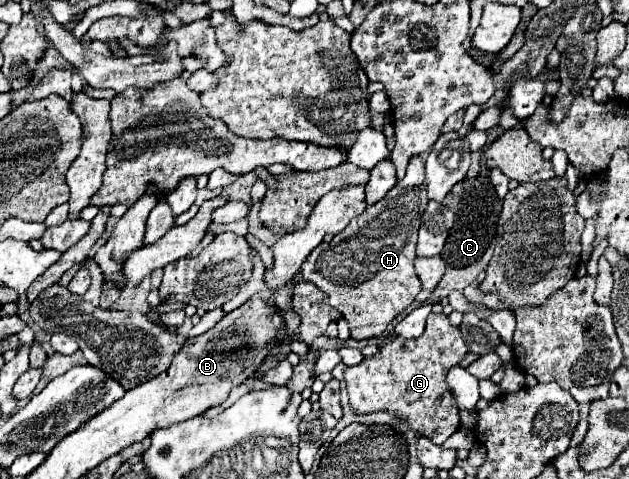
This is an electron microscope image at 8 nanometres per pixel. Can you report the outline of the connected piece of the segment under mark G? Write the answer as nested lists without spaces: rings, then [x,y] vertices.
[[[431,313],[427,319],[427,327],[425,327],[421,337],[417,337],[417,339],[395,337],[393,341],[385,343],[379,349],[379,353],[365,357],[363,363],[345,369],[345,383],[347,383],[351,407],[357,415],[371,415],[371,413],[381,413],[381,411],[395,413],[395,415],[399,415],[399,419],[403,423],[409,425],[411,431],[435,441],[437,445],[441,445],[459,429],[459,411],[453,403],[453,395],[449,393],[449,389],[445,385],[445,373],[453,365],[457,365],[465,353],[467,353],[467,345],[463,341],[459,329],[449,325],[447,315]]]

